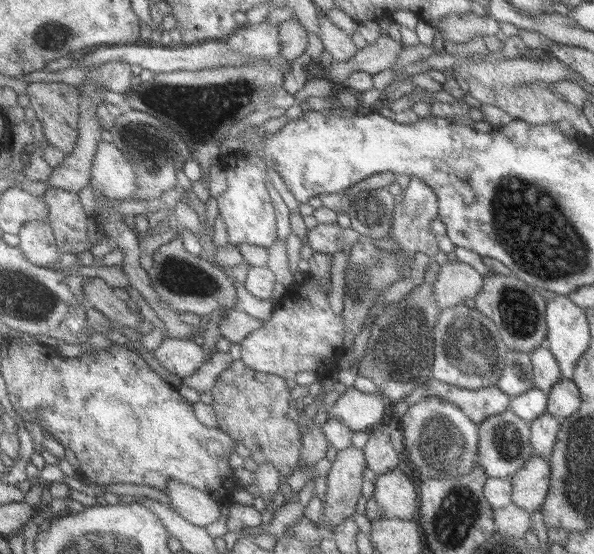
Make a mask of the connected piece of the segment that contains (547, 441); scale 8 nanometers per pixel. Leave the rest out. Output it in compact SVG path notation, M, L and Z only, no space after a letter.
M544 413L528 424L528 442L533 455L548 459L559 429L559 420Z

